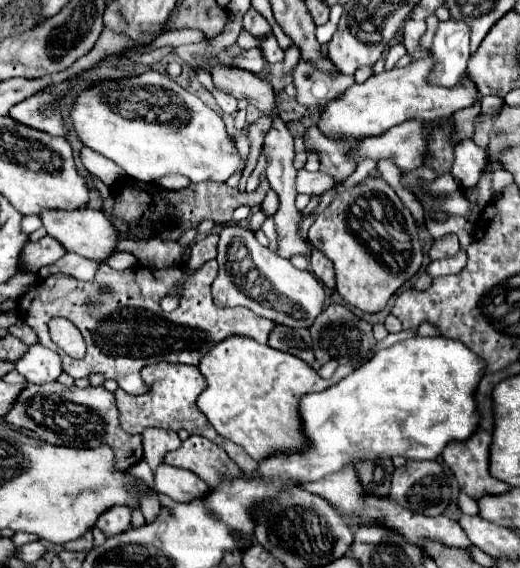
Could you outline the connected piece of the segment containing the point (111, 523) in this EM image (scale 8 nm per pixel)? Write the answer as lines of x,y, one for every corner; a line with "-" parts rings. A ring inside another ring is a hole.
115,505
103,511
95,523
107,537
123,533
131,525
131,509
127,505

